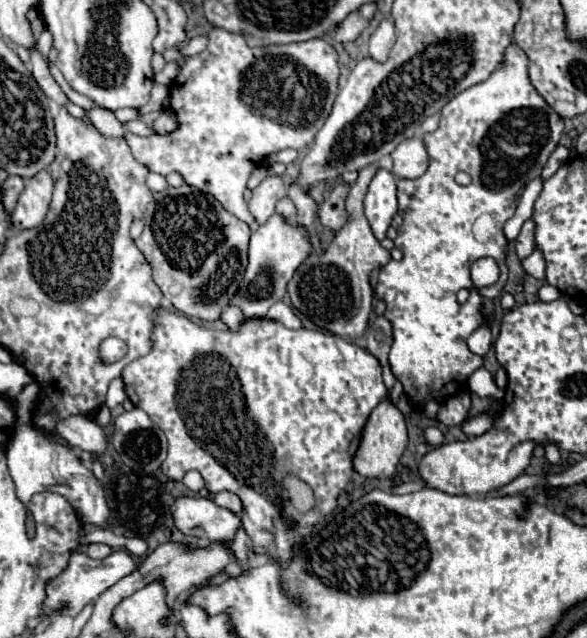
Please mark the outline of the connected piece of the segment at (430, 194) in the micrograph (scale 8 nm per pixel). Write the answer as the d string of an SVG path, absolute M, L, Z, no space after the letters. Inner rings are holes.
M515 41L505 49L503 63L491 77L471 89L465 89L457 97L453 97L441 111L439 129L423 135L423 143L429 155L429 169L419 179L403 179L397 181L397 199L399 199L399 215L403 217L403 225L397 229L395 247L401 249L401 261L389 261L381 273L375 287L375 293L383 297L387 303L385 317L393 325L393 343L389 351L389 365L393 375L403 383L407 397L423 407L429 401L443 403L451 395L467 389L467 379L473 371L483 367L483 357L475 355L467 347L467 337L471 331L461 327L451 327L455 319L459 319L459 289L473 289L473 281L469 275L471 263L481 257L491 257L499 265L499 279L495 285L481 287L479 295L483 299L495 299L507 281L507 265L505 265L505 249L507 239L503 235L503 225L515 213L519 197L529 181L537 179L547 163L549 155L555 151L559 137L563 133L563 119L547 105L547 101L535 91L527 75L527 55ZM465 171L471 175L471 185L461 187L455 183L455 175Z

